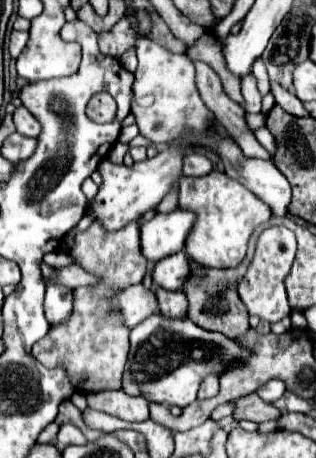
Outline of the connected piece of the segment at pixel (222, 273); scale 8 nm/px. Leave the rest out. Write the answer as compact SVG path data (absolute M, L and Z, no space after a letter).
M254 232L250 238L250 246L248 246L248 256L244 258L244 262L236 268L230 270L212 270L212 268L198 268L182 286L182 292L188 298L188 320L192 320L196 326L204 328L204 330L212 330L212 332L222 332L226 336L242 336L250 324L248 324L248 308L244 306L244 302L238 296L238 282L244 278L246 268L252 262L254 256L254 246L256 246L258 234Z

